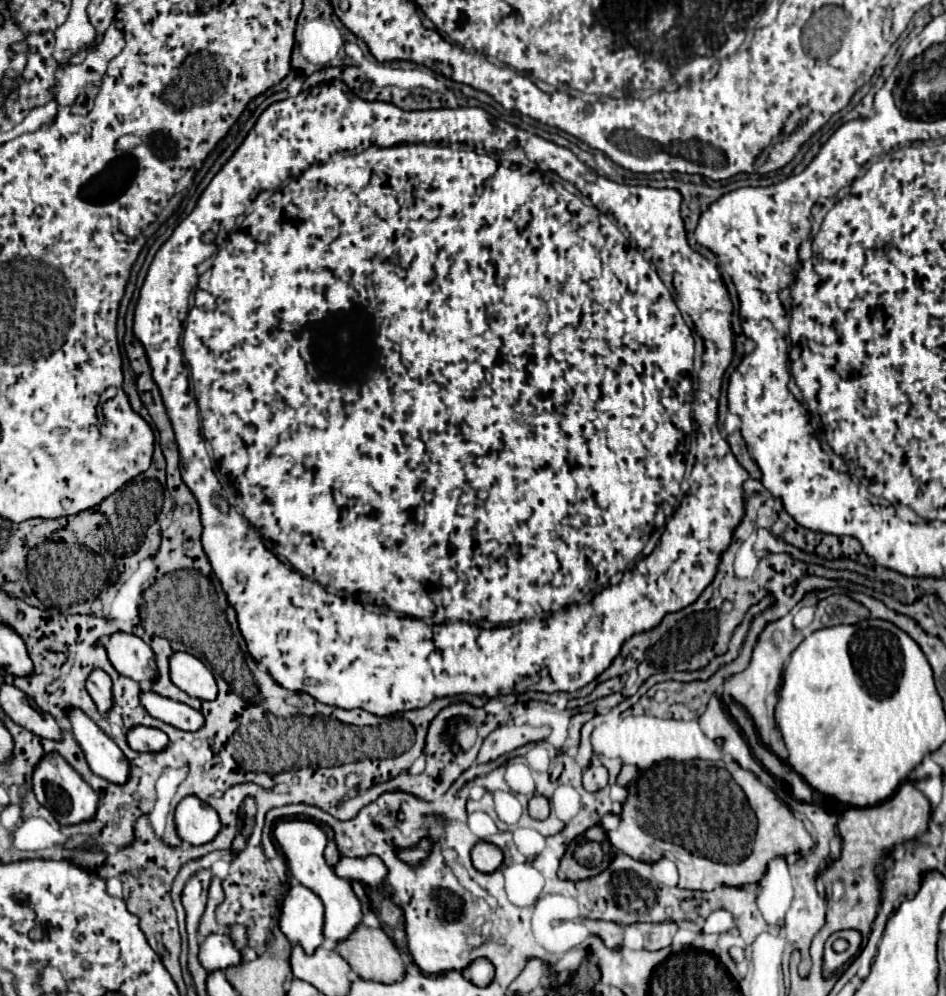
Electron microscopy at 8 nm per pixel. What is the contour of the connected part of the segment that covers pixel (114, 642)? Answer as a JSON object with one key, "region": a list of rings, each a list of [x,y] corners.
{"region":[[[114,632],[112,636],[108,636],[106,652],[108,652],[108,660],[120,674],[136,682],[142,680],[152,682],[156,678],[154,652],[138,636],[126,632]]]}

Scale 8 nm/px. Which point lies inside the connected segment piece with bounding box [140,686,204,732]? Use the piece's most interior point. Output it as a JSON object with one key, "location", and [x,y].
{"location":[179,715]}

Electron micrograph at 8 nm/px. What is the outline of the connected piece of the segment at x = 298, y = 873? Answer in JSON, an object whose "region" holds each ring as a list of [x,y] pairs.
{"region":[[[292,818],[292,820],[277,821],[273,828],[273,836],[286,856],[290,874],[302,886],[310,888],[312,892],[316,892],[316,896],[320,896],[320,900],[324,904],[324,936],[326,936],[321,946],[326,950],[335,950],[337,945],[335,942],[344,940],[360,924],[362,910],[360,910],[360,900],[356,898],[356,894],[350,888],[350,882],[336,876],[334,870],[324,860],[324,848],[328,842],[326,832],[322,830],[320,824],[316,824],[312,820]]]}

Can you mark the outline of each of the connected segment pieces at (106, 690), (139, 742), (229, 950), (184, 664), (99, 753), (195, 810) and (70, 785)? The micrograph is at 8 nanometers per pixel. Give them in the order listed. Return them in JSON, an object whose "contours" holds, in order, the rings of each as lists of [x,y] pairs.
{"contours":[[[[94,670],[90,672],[88,680],[86,680],[86,688],[88,694],[92,696],[96,708],[106,714],[112,706],[112,680],[104,670]]],[[[150,726],[130,728],[126,740],[132,750],[140,750],[140,752],[158,752],[168,744],[168,736],[162,730]]],[[[212,934],[206,936],[200,944],[200,964],[206,968],[206,972],[212,970],[224,970],[228,966],[238,964],[240,952],[232,946],[232,940],[226,934]]],[[[176,652],[170,658],[170,680],[188,696],[200,700],[214,700],[218,694],[212,672],[192,654]]],[[[66,708],[66,716],[92,772],[114,784],[124,784],[130,768],[122,750],[80,708]]],[[[186,796],[176,808],[178,836],[190,844],[210,842],[220,832],[218,812],[196,796]]],[[[50,752],[42,756],[42,760],[36,764],[32,772],[32,790],[38,798],[38,802],[52,812],[52,816],[60,824],[78,824],[94,816],[98,806],[96,792],[84,782],[84,778],[58,754]]]]}

